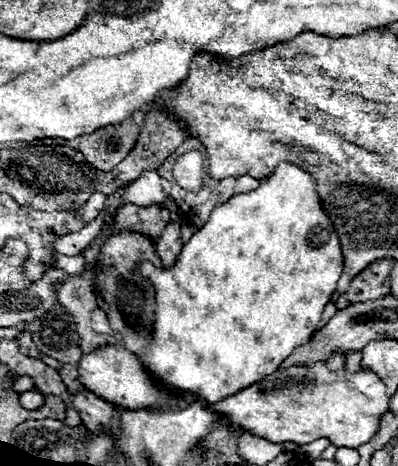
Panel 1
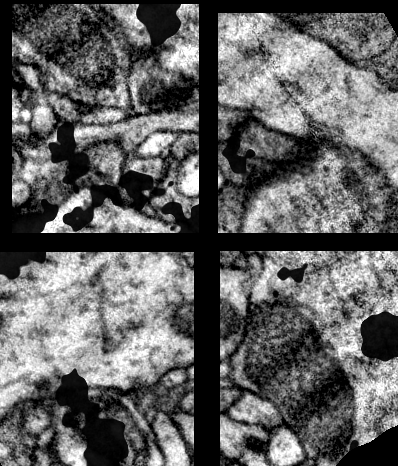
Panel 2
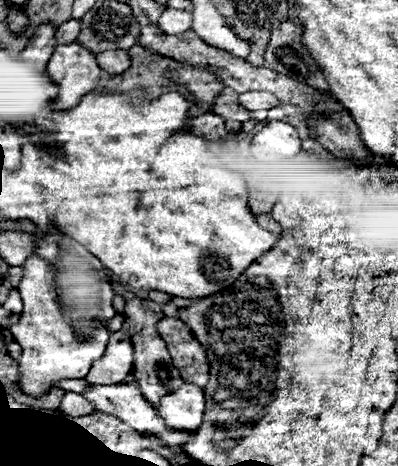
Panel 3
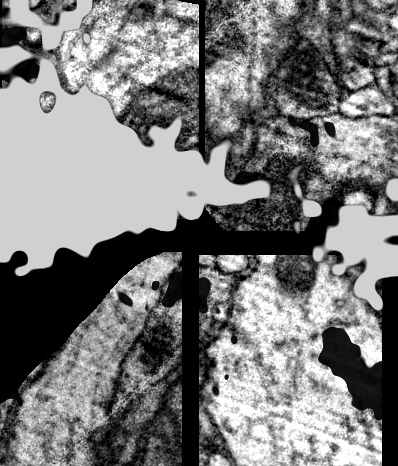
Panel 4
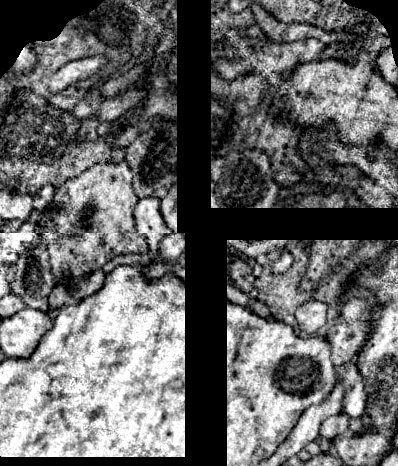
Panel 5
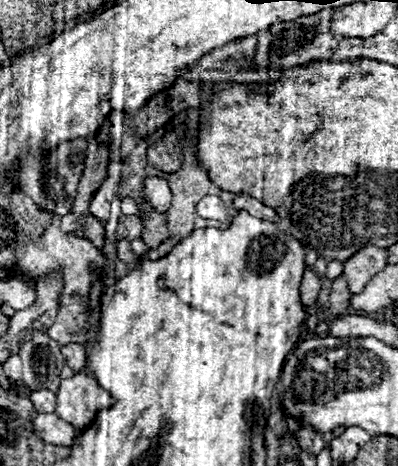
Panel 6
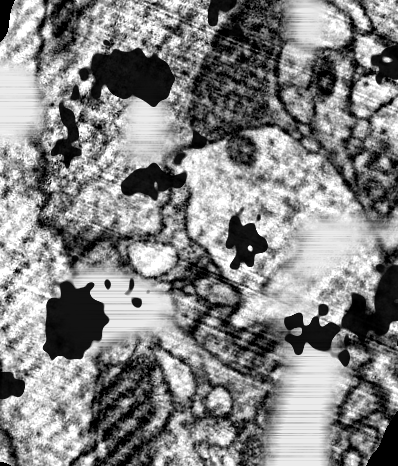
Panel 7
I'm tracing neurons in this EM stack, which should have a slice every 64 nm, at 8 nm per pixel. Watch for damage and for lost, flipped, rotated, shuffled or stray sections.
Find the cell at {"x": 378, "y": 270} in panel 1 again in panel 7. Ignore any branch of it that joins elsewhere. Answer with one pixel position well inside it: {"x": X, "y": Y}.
{"x": 297, "y": 100}

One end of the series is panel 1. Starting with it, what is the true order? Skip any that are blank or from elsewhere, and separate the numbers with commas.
1, 7, 3, 2, 6, 4, 5

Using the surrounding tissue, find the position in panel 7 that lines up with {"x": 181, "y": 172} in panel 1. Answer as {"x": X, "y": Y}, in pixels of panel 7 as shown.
{"x": 153, "y": 267}

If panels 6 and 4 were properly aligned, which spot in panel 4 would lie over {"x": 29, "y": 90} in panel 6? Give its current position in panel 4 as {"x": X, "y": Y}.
{"x": 231, "y": 41}

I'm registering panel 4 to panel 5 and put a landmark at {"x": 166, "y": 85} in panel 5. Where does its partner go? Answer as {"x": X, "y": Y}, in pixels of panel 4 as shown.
{"x": 227, "y": 73}

